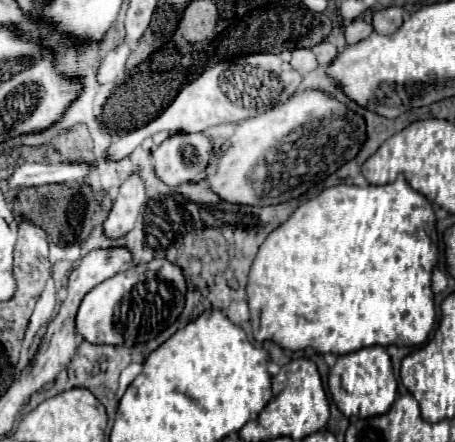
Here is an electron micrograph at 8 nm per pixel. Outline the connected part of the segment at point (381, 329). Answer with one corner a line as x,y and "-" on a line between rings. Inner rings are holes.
402,175
396,177
394,183
388,185
366,185
366,187
356,187
356,185
336,185
336,187
328,187
324,189
318,197
302,203
294,215
290,215
290,219
286,223
282,223
282,227
274,229
266,241
262,243
252,269
248,276
246,293
248,295
248,304
251,311
252,319
257,319
260,323
259,328
254,333
254,338
258,342
272,341
282,349
290,349
290,351
300,351
306,347
312,347
318,353
332,353
332,355
346,355
350,351
358,351
362,347
372,347
372,345
398,345
398,347
416,347
422,345
436,321
436,313
434,313
434,293
430,289
430,277
432,277
432,269
438,261
438,247
430,241
430,237
426,235
426,223
422,219
424,213
424,205
426,205
426,197
420,195
418,191
414,191
406,179

